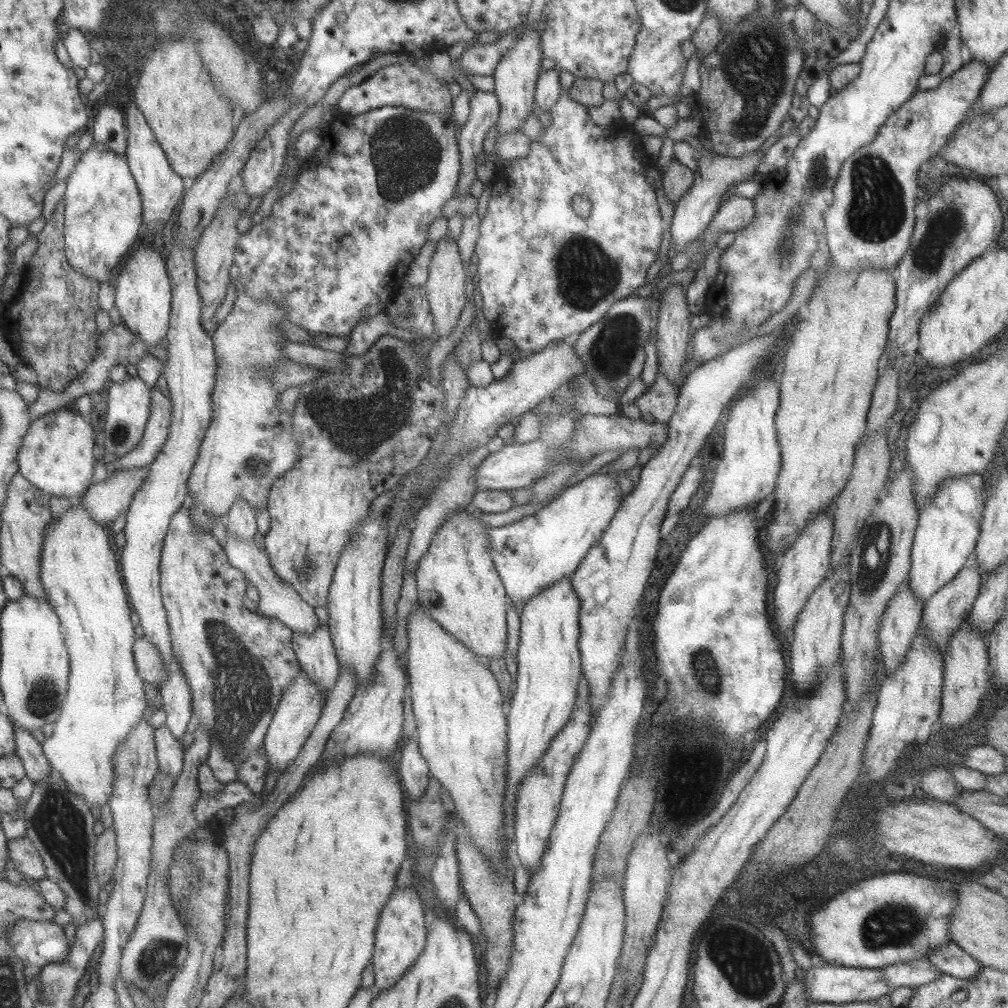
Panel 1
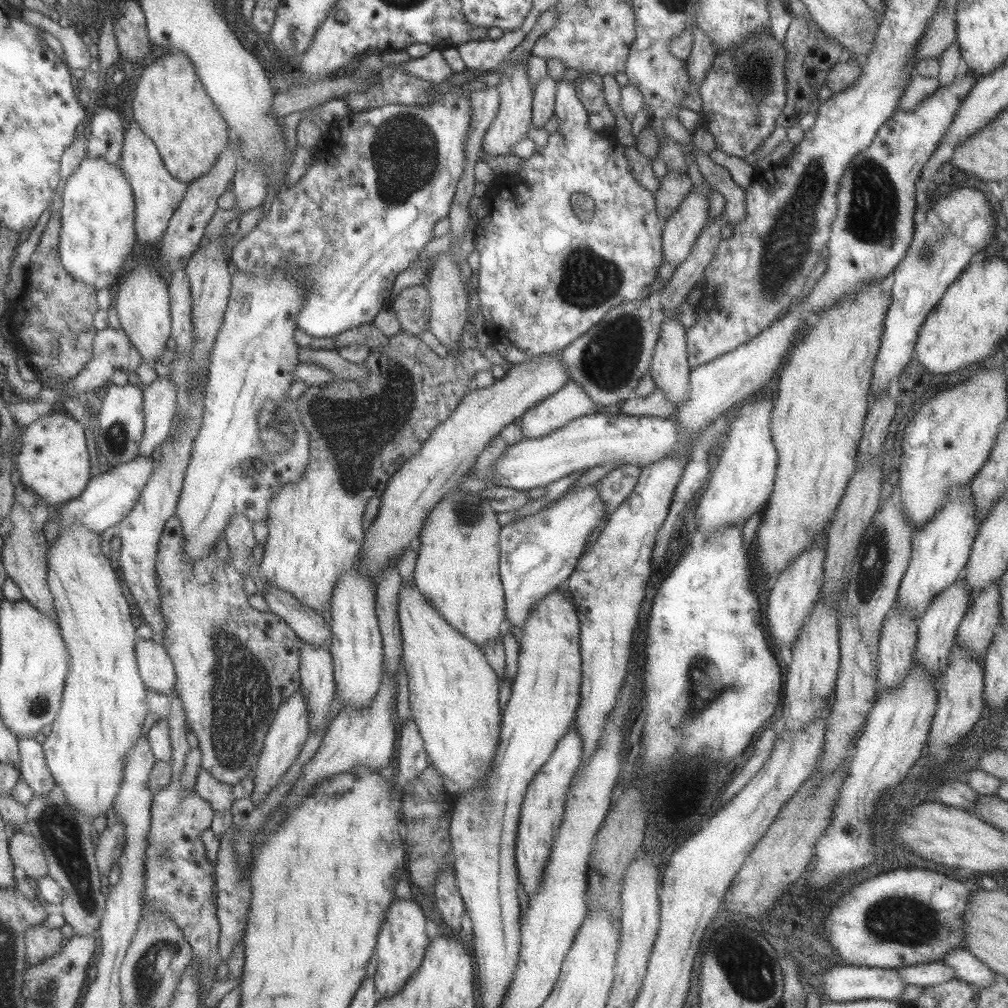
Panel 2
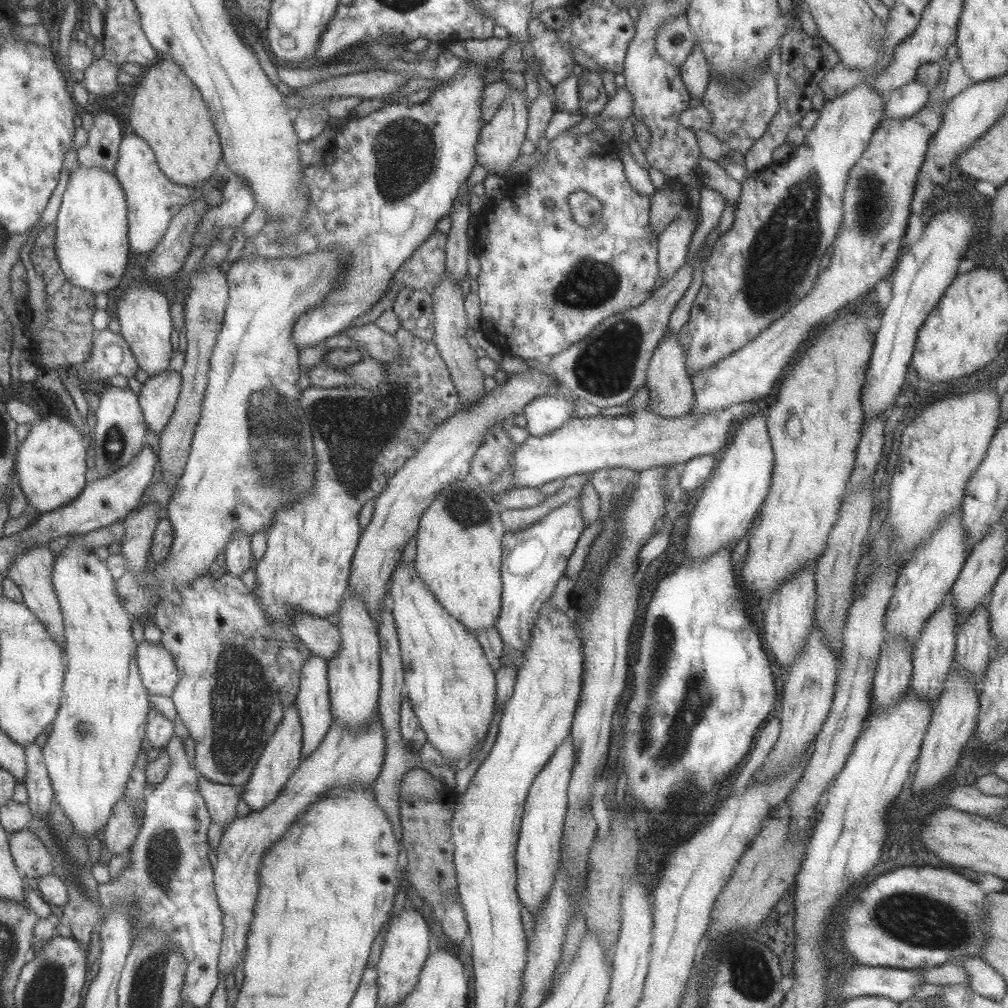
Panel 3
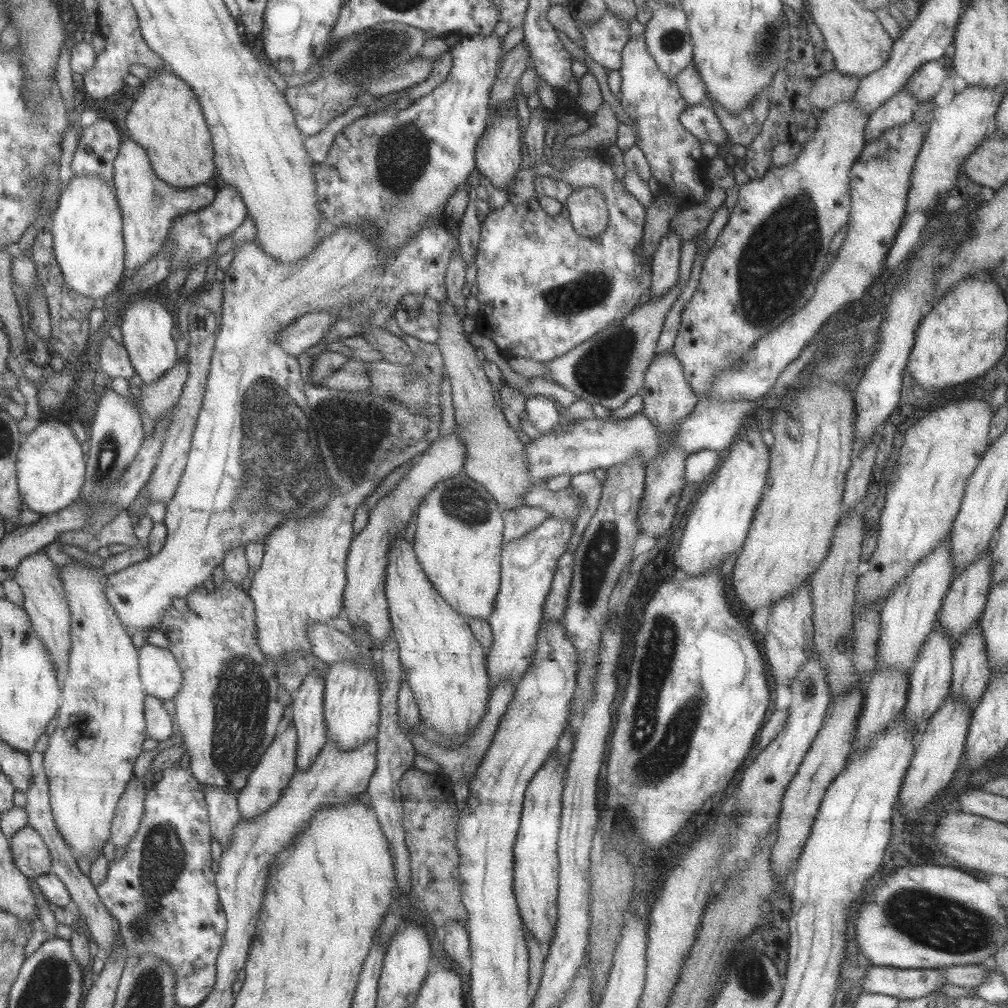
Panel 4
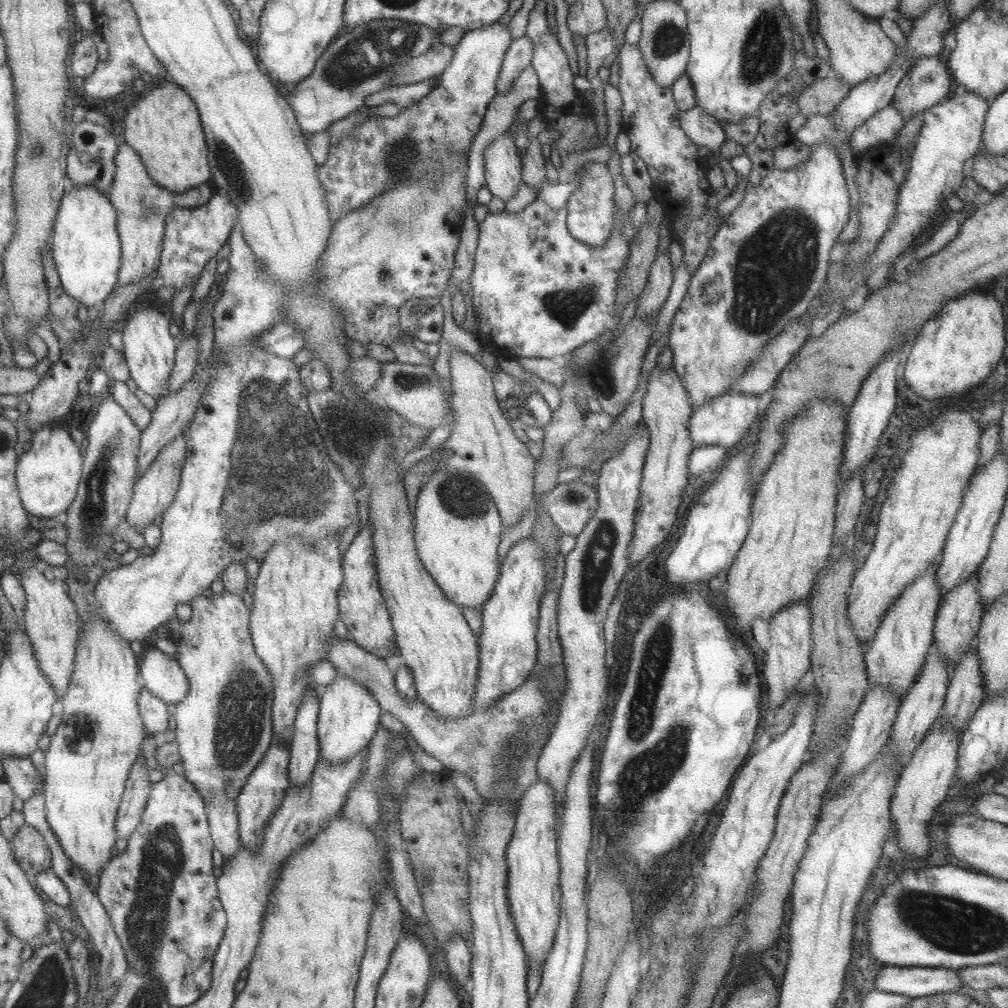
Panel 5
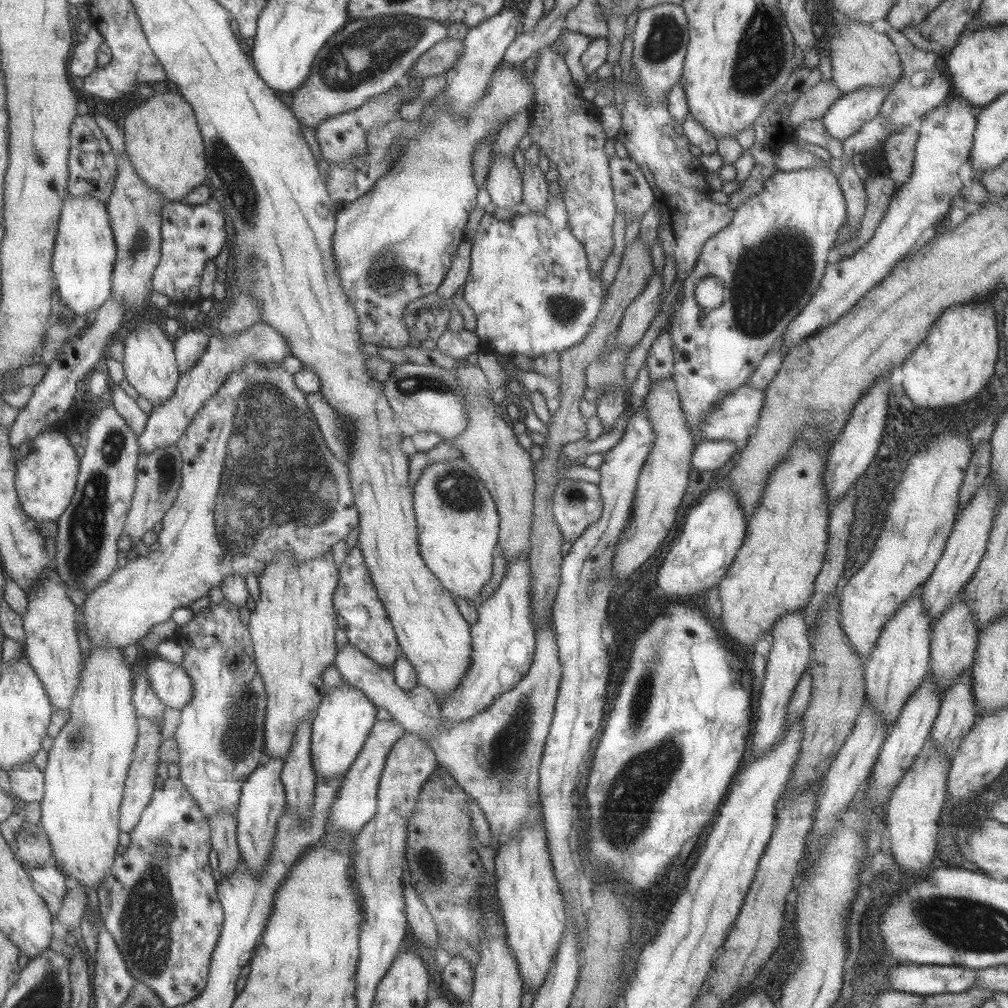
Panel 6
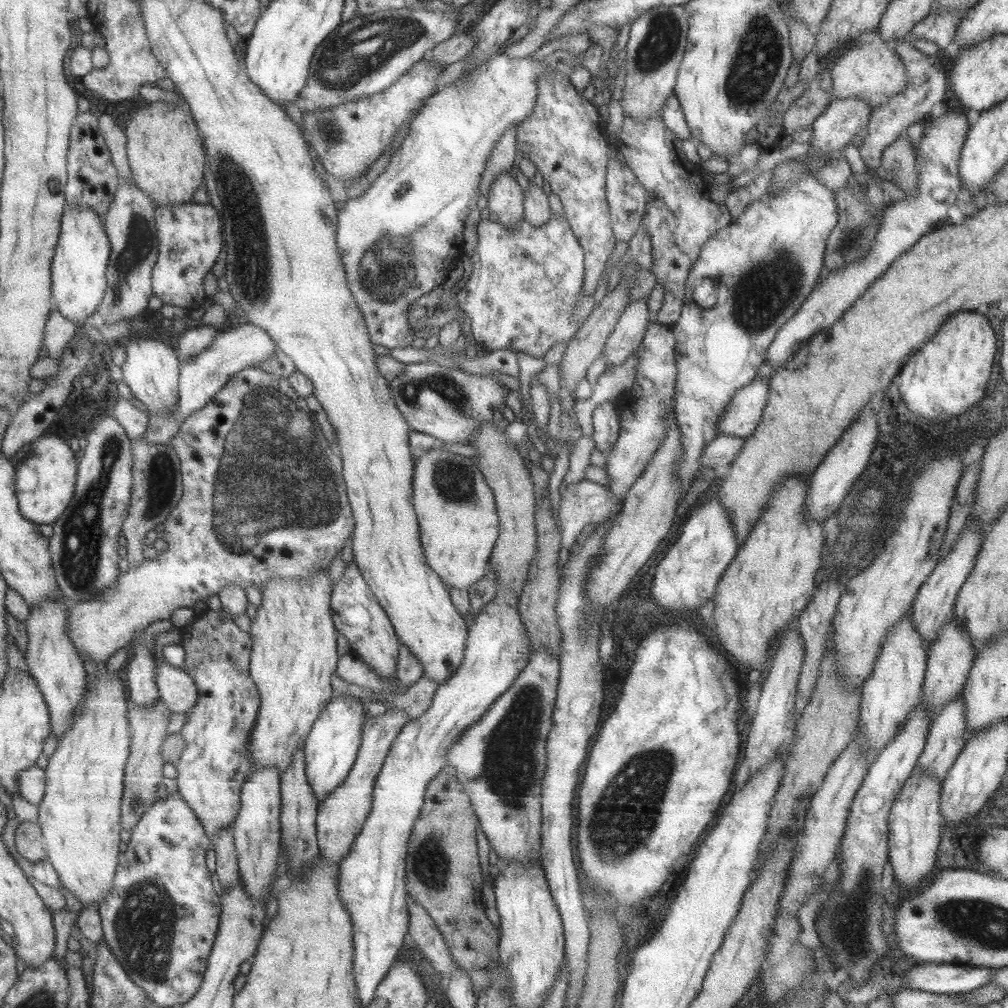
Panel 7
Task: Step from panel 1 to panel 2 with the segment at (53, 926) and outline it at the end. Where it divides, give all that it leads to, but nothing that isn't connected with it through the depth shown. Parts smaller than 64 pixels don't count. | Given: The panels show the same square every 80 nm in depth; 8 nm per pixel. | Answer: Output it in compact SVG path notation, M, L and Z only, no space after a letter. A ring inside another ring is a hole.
M36 924L24 932L24 941L26 942L25 960L28 967L39 964L49 956L55 956L55 952L61 950L60 946L65 939L61 937L59 928L41 927L40 924Z

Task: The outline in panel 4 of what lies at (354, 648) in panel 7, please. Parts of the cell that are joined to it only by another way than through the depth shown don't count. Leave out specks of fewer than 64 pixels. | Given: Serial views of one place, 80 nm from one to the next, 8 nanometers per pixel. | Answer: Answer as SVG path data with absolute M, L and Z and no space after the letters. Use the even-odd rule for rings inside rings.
M455 424L446 436L436 438L419 456L410 463L407 462L407 468L399 483L394 490L377 501L368 514L366 525L350 542L344 564L346 581L342 592L341 615L349 621L353 629L361 629L368 634L376 651L390 638L390 632L392 632L388 604L383 592L384 564L390 540L397 531L401 533L405 530L411 511L413 510L416 514L415 508L418 508L420 500L423 500L425 494L431 492L441 480L463 474L463 459L464 446L458 438Z

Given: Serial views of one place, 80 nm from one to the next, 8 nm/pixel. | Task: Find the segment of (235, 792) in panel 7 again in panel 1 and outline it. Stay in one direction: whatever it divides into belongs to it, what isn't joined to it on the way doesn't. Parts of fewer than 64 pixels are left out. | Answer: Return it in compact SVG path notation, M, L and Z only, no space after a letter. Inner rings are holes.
M183 504L175 514L171 517L168 524L167 532L163 536L163 544L160 550L159 559L159 588L162 598L162 605L166 612L166 622L168 623L168 631L170 634L170 644L172 648L173 662L178 664L184 679L186 680L188 691L190 692L190 711L193 716L197 718L198 724L206 728L207 740L209 741L209 752L206 756L206 765L212 770L213 776L224 784L234 782L237 776L237 769L240 764L252 753L262 748L262 742L269 728L274 710L280 701L283 691L294 681L294 678L300 673L300 666L296 659L295 653L292 649L292 631L283 626L279 620L275 618L267 618L261 616L256 611L250 612L243 606L245 595L245 585L247 584L246 576L231 566L226 559L224 549L215 541L210 531L211 527L200 528L199 526L192 526L190 523L190 516L188 515L188 507Z

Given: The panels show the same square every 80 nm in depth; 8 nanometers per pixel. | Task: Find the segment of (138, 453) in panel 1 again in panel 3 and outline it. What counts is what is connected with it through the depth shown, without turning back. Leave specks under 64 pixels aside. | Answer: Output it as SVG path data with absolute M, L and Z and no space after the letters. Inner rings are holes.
M166 369L155 377L148 378L138 394L139 407L145 426L160 434L173 413L180 392L180 372Z

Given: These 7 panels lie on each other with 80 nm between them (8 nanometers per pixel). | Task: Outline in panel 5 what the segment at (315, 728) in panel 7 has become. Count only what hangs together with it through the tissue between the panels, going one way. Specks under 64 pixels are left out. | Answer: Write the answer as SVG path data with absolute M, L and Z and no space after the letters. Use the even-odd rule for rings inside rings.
M338 672L331 684L320 689L318 696L316 739L319 759L335 766L364 750L380 725L380 714L382 710L374 696L362 684L357 684L356 680Z

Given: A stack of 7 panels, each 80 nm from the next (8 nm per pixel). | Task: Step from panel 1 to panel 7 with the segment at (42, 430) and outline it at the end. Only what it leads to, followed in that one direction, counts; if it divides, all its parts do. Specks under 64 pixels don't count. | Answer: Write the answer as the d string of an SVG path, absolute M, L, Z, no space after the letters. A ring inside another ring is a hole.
M41 435L29 443L26 456L15 463L17 478L14 480L18 508L27 520L52 525L68 507L75 487L77 456L67 442L55 435Z

